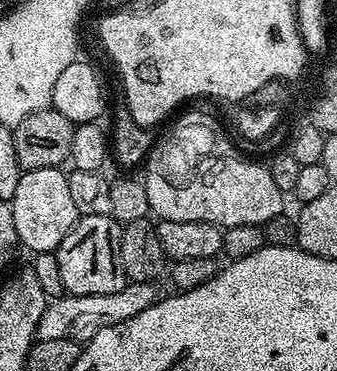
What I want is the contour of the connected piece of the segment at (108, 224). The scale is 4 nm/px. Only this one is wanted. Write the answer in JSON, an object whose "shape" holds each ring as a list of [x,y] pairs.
{"shape":[[[83,215],[78,220],[78,224],[68,233],[68,237],[64,237],[64,241],[60,241],[57,249],[58,264],[60,265],[60,281],[64,281],[64,292],[67,295],[95,295],[96,293],[116,293],[116,289],[124,289],[128,282],[124,265],[120,257],[122,227],[113,215]]]}

